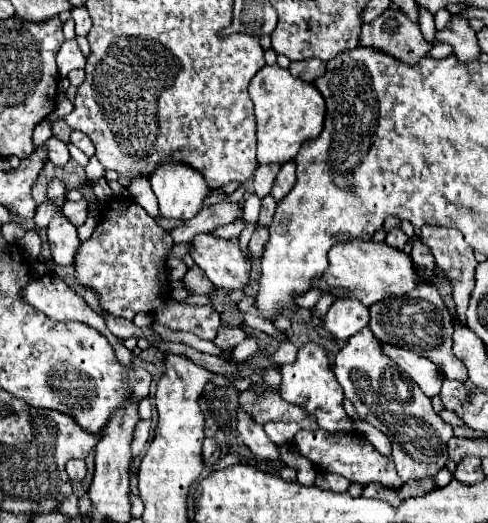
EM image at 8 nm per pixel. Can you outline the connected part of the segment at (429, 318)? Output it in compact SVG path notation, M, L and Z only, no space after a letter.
M418 285L410 293L406 293L406 297L386 297L386 301L370 305L368 325L382 343L410 349L430 359L446 379L456 379L456 381L468 379L466 367L452 353L452 315L446 309L434 285Z

